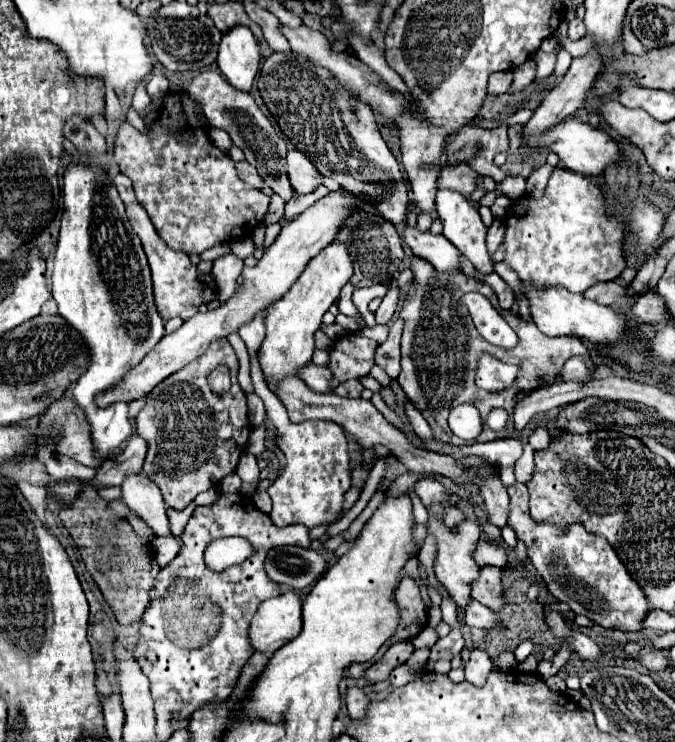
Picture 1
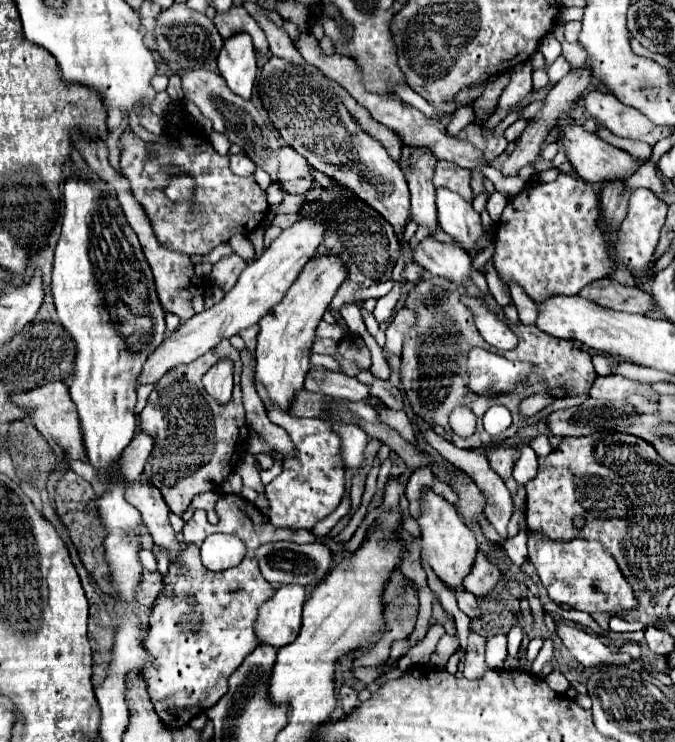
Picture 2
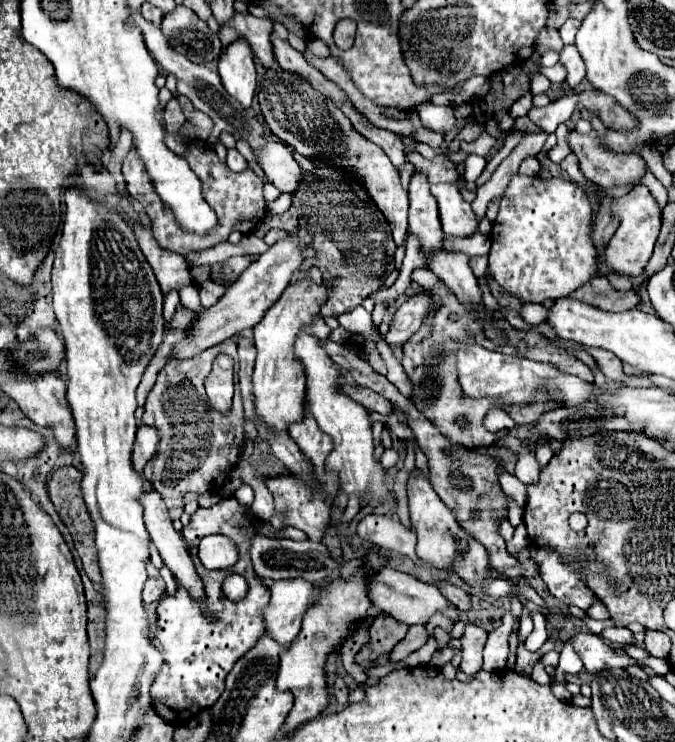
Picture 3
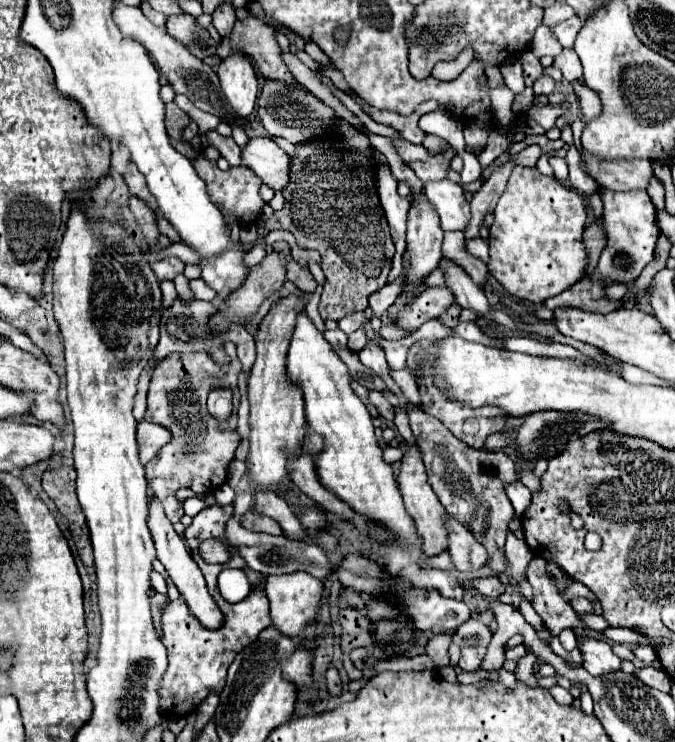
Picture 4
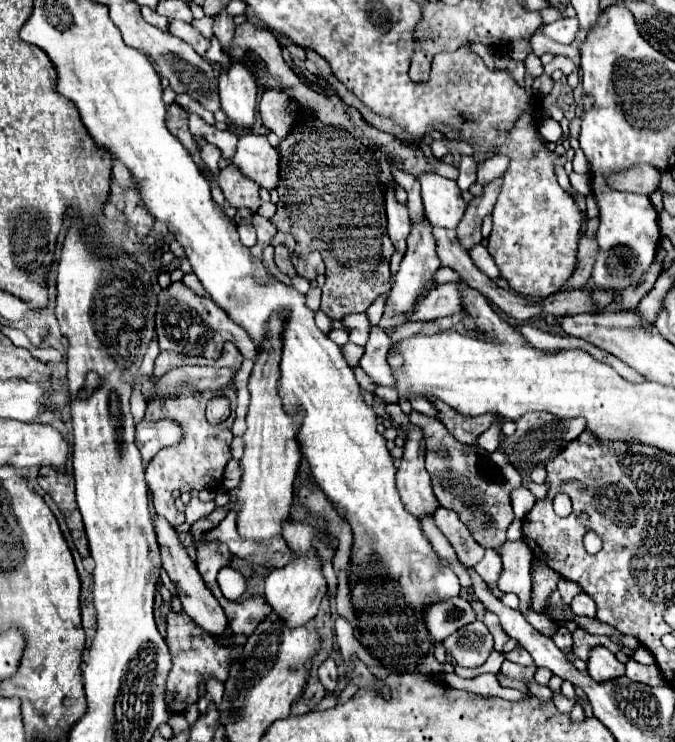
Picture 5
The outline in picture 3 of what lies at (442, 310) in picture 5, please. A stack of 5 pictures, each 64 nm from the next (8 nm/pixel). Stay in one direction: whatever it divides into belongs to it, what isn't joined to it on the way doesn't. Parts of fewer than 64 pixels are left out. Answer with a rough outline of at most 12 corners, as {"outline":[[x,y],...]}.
{"outline":[[430,294],[404,302],[390,324],[386,342],[404,344],[434,310]]}

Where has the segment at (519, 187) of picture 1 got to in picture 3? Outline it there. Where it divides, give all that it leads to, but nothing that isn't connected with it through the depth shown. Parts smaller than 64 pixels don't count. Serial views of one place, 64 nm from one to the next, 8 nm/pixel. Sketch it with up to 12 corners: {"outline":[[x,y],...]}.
{"outline":[[474,154],[466,158],[464,180],[474,182],[486,160]]}

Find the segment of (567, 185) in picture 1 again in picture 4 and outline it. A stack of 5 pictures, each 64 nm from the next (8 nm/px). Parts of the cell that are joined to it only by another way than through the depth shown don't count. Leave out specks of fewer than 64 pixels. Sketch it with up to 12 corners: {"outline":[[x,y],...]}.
{"outline":[[516,164],[490,274],[544,302],[584,272],[586,202]]}

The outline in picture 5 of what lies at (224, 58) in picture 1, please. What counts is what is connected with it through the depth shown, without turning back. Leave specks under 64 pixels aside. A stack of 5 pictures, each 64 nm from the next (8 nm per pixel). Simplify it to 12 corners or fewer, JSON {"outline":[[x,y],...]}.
{"outline":[[242,64],[220,74],[230,124],[252,128],[256,80]]}

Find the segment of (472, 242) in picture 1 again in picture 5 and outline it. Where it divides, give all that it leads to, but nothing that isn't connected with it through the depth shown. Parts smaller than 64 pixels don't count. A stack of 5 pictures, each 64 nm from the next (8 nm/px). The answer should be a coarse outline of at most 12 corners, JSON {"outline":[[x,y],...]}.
{"outline":[[436,172],[416,178],[432,226],[456,228],[466,210],[456,182]]}

